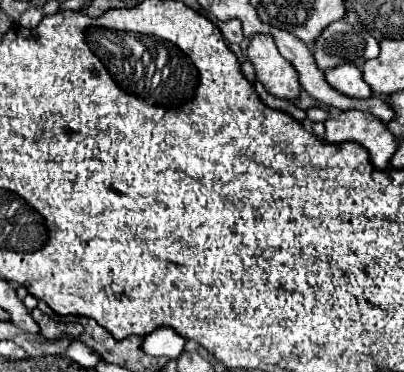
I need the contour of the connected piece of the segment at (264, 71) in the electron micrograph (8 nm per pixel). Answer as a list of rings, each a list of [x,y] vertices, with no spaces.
[[[256,34],[248,46],[248,60],[254,64],[258,80],[278,98],[296,100],[302,92],[296,68],[278,52],[274,38]]]

